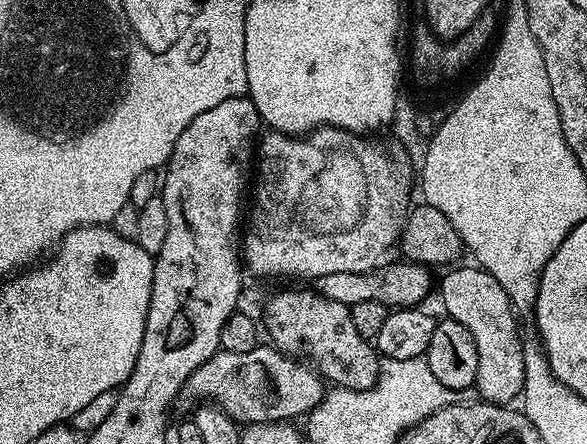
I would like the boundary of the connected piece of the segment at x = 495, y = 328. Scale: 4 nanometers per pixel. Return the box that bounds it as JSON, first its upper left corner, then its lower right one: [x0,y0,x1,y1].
[438,266,525,406]

